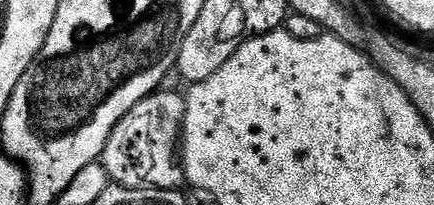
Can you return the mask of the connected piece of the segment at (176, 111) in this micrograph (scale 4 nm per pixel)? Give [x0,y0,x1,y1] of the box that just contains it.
[105,91,186,189]

